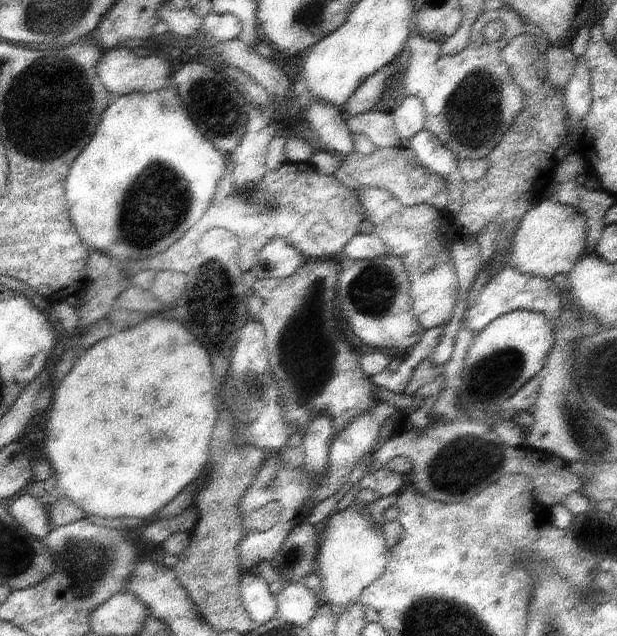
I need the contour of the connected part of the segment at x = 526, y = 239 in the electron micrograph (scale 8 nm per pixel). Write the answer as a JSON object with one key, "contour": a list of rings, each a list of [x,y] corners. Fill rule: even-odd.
{"contour":[[[546,197],[542,203],[536,203],[520,221],[520,227],[514,235],[514,245],[506,259],[526,275],[552,279],[554,275],[566,275],[578,263],[580,255],[584,253],[584,239],[586,239],[586,223],[584,215],[576,207],[562,205],[554,197]]]}

